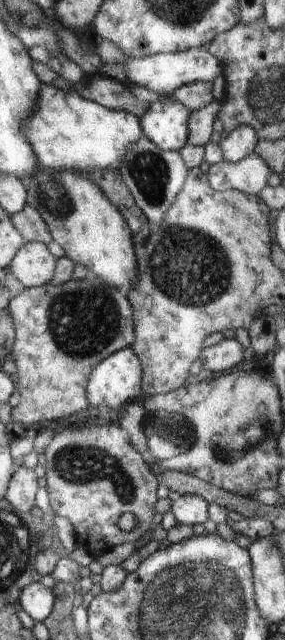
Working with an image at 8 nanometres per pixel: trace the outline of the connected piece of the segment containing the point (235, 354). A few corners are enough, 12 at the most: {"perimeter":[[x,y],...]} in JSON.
{"perimeter":[[225,337],[199,353],[204,371],[228,372],[244,360],[239,337]]}

